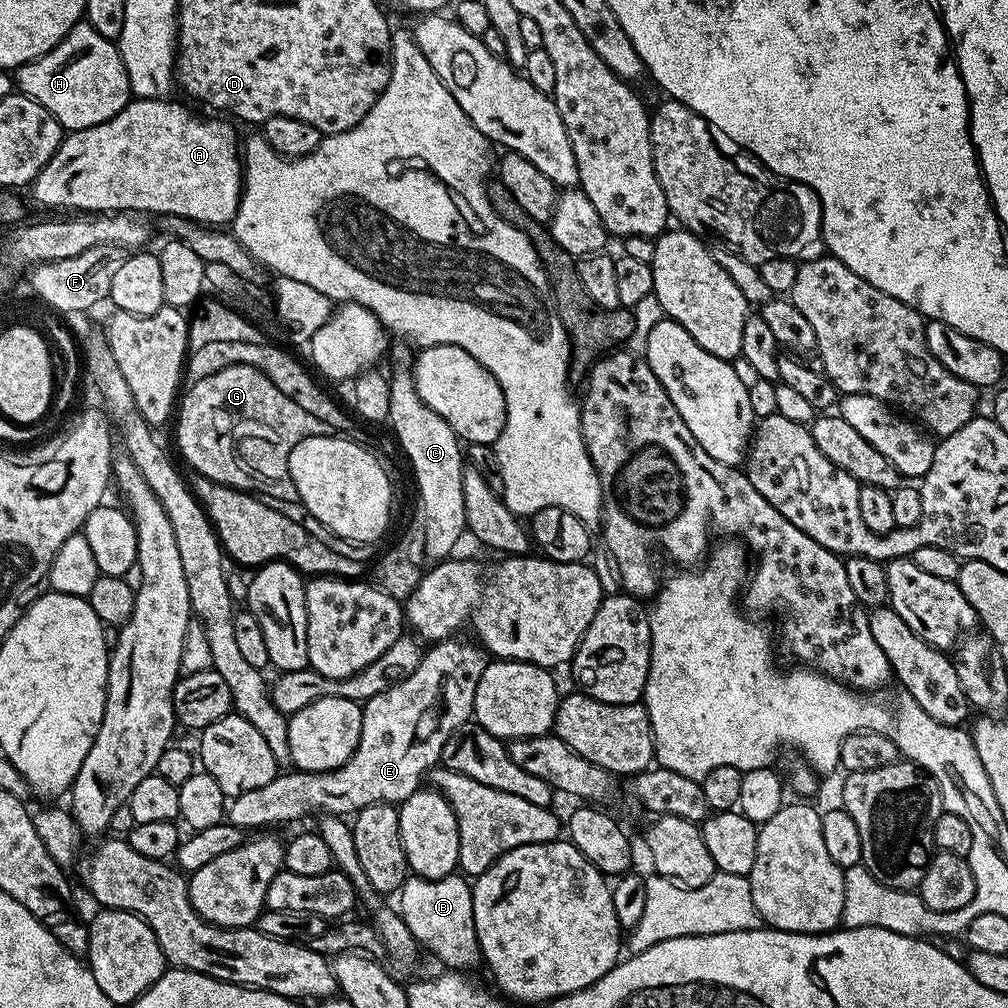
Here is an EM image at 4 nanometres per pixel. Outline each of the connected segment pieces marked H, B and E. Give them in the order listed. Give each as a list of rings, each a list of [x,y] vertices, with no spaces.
[[[87,22],[74,27],[46,54],[15,69],[14,84],[23,95],[34,98],[68,132],[77,132],[90,126],[98,126],[128,105],[132,87],[126,74],[126,66],[120,57],[119,47],[113,41],[102,38]]]
[[[409,875],[398,893],[400,917],[410,926],[417,945],[429,948],[438,959],[452,970],[472,970],[481,963],[480,943],[474,926],[472,884],[463,875],[427,880]]]
[[[449,638],[431,645],[432,648],[420,657],[418,670],[410,674],[402,682],[390,686],[382,694],[374,694],[374,698],[363,701],[362,734],[358,738],[358,746],[354,754],[340,768],[329,772],[302,772],[284,770],[273,780],[266,782],[258,790],[246,790],[246,794],[231,797],[226,808],[227,823],[245,830],[268,830],[271,824],[288,824],[291,820],[300,820],[312,811],[330,816],[351,817],[371,804],[401,805],[415,792],[421,791],[420,779],[427,777],[432,769],[440,764],[442,746],[446,746],[446,738],[454,730],[473,719],[472,707],[474,694],[478,690],[478,682],[490,662],[489,653],[479,643],[468,640]]]

